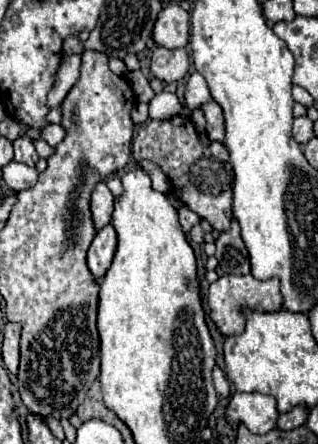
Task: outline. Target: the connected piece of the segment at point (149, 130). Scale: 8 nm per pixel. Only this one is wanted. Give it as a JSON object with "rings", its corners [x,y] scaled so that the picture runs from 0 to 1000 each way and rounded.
{"rings":[[[544,261],[531,270],[469,270],[437,279],[418,306],[418,356],[481,360],[531,396],[563,432],[563,446],[632,491],[645,491],[676,518],[720,518],[733,477],[733,378],[720,369],[720,342],[695,320],[638,324],[607,275],[588,261]]]}

